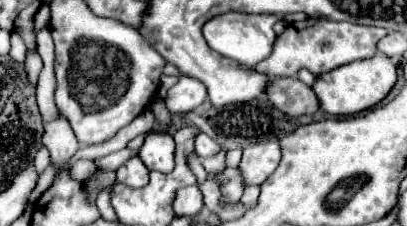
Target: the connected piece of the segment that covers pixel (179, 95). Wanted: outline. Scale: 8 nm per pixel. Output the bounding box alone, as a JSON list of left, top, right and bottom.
[165,76,207,114]

